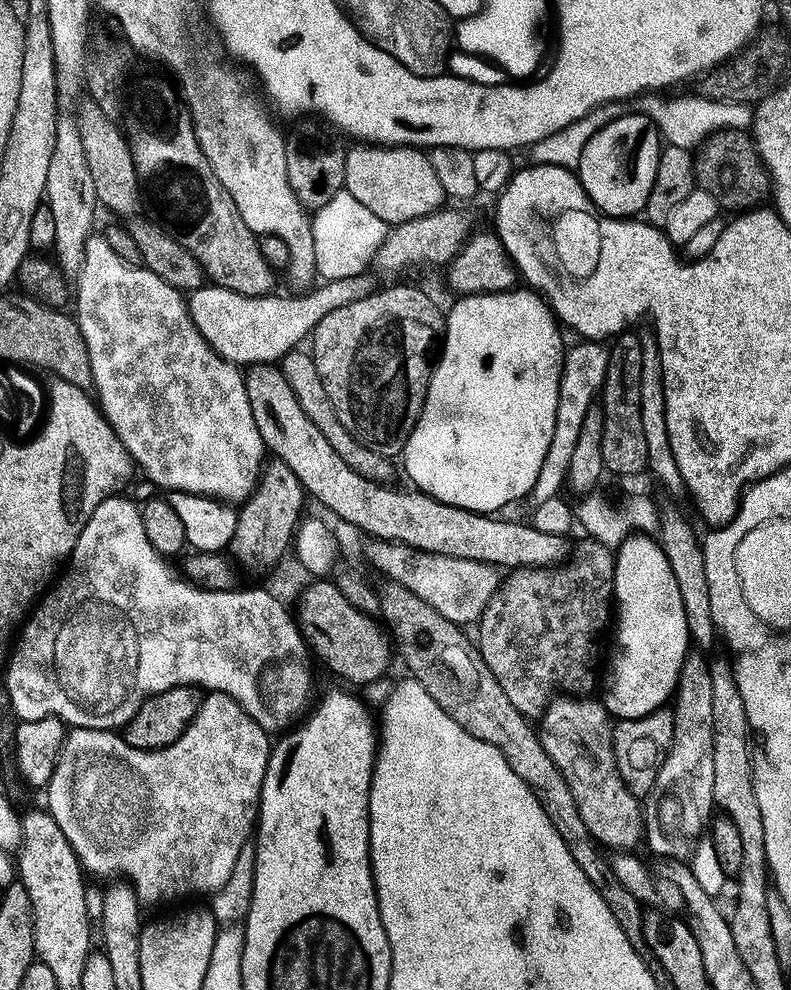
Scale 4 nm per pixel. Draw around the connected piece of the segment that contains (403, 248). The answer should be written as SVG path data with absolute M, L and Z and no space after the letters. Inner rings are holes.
M454 206L454 207L458 207L458 208L450 208L448 210L447 210L447 208L441 208L440 210L438 210L436 212L430 213L430 215L424 215L422 218L411 219L410 222L395 225L389 231L389 234L388 234L387 238L384 240L382 246L376 252L376 258L374 261L375 265L376 266L379 265L386 272L398 272L404 268L418 266L420 264L441 264L441 266L444 266L444 265L447 265L448 263L451 263L453 257L455 257L457 255L457 253L460 252L460 249L463 248L465 241L468 240L468 237L472 235L472 233L475 231L475 228L477 227L476 218L470 211L462 210L460 208L463 208L463 207L460 207L460 206Z

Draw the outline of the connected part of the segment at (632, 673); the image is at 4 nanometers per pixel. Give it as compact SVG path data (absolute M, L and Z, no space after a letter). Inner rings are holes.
M632 534L627 537L619 548L614 552L616 558L616 569L614 570L614 632L616 628L616 645L612 648L612 665L607 665L606 675L602 680L602 688L605 688L602 703L609 716L617 721L637 720L654 710L665 707L673 699L676 683L680 677L680 671L684 665L684 657L690 651L688 639L688 627L686 626L686 606L682 604L682 593L678 590L678 578L674 576L674 570L670 568L670 562L664 553L664 547L660 545L659 539L648 537L648 534Z

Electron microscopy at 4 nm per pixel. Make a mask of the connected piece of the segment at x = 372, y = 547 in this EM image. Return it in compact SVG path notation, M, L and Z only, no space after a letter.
M394 540L367 541L364 556L382 572L391 583L406 586L410 594L418 594L422 602L434 606L442 618L461 626L475 625L486 610L490 598L500 588L502 572L495 564L483 564L466 558L450 558L433 552L423 552Z

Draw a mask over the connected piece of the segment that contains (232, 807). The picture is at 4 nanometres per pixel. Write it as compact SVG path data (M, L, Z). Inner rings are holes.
M208 692L201 699L198 714L194 716L194 722L186 726L186 730L174 743L165 748L155 748L153 752L138 750L130 746L124 740L123 735L103 728L72 728L67 733L60 754L53 766L53 774L46 785L48 792L48 804L46 810L58 822L62 834L70 842L74 854L80 859L81 869L85 873L93 872L96 876L123 877L131 885L141 905L160 904L163 900L176 900L179 896L200 896L203 892L215 894L226 886L230 874L234 874L234 866L238 862L238 854L249 843L254 832L256 822L256 809L260 798L262 778L266 774L268 756L272 753L269 733L264 731L250 714L242 710L242 706L234 698L230 698L224 692Z

